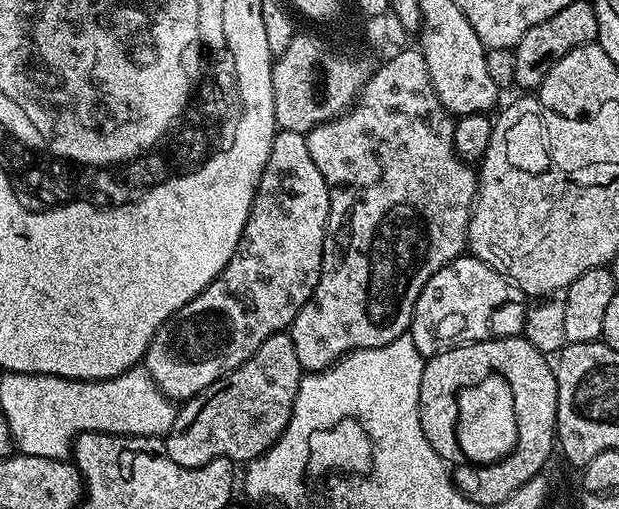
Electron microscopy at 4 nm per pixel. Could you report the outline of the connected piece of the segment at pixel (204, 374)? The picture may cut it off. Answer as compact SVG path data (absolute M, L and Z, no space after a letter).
M279 131L274 135L272 154L264 166L264 174L258 183L254 201L248 214L248 222L242 231L240 242L224 270L192 302L188 302L176 315L160 326L152 338L144 357L144 366L156 382L156 386L169 400L185 402L200 394L212 382L226 372L240 366L272 334L285 332L294 323L296 314L312 298L316 282L320 278L320 266L324 254L326 223L330 217L330 195L312 154L308 142L300 132Z

